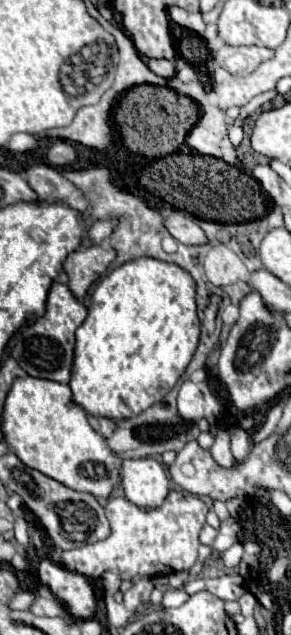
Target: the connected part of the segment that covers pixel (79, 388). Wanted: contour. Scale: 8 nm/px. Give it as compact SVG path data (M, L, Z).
M154 258L126 262L104 276L92 292L86 320L76 330L70 376L72 402L78 404L86 414L112 420L138 416L152 404L160 402L176 386L198 346L200 320L196 316L194 294L196 286L186 270Z

